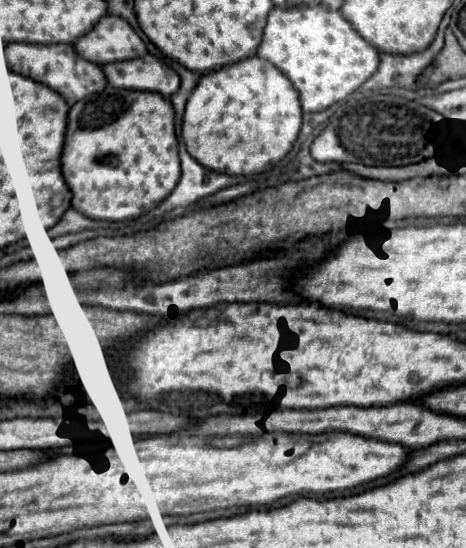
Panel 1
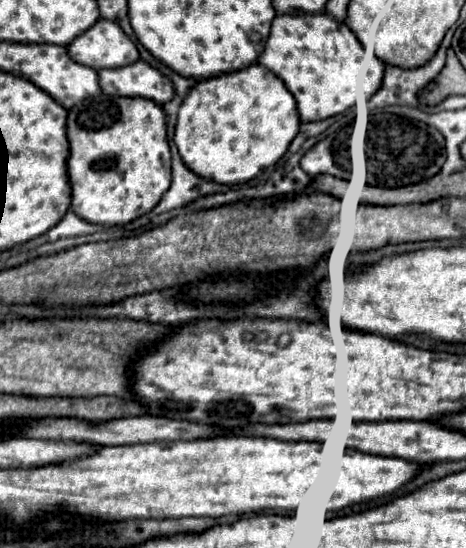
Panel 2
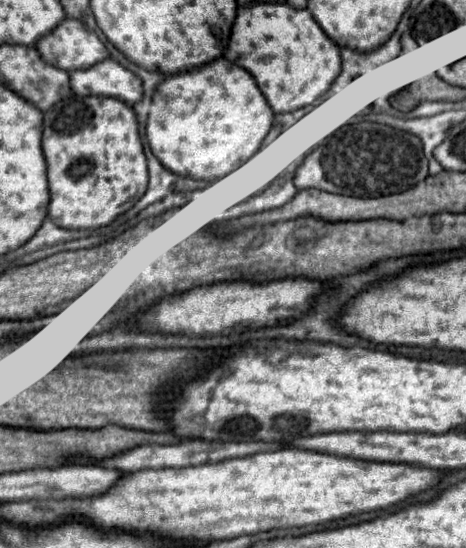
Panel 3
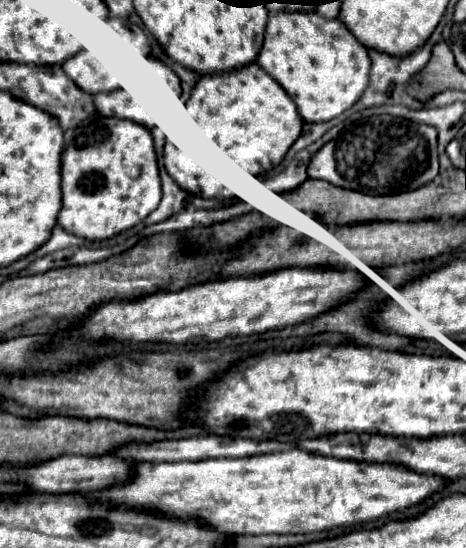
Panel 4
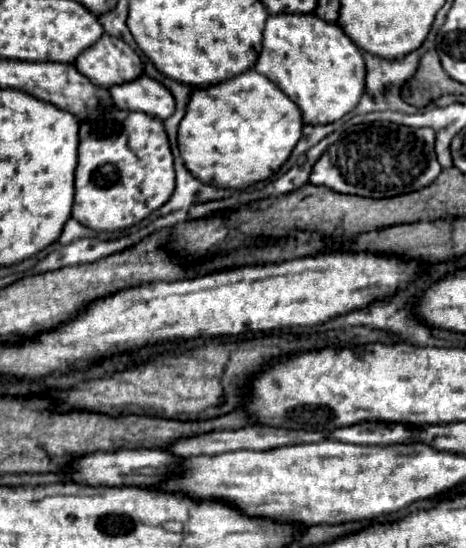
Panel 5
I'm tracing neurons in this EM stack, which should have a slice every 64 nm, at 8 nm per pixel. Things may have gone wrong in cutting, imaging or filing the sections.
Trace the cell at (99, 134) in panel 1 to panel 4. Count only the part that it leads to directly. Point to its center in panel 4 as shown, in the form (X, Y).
(110, 183)

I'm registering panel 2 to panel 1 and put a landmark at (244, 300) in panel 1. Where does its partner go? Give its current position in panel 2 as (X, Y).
(228, 310)

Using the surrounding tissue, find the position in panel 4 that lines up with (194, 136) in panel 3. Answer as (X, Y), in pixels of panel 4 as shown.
(224, 138)

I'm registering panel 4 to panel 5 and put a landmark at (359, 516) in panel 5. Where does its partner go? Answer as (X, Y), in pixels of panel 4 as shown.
(336, 528)

